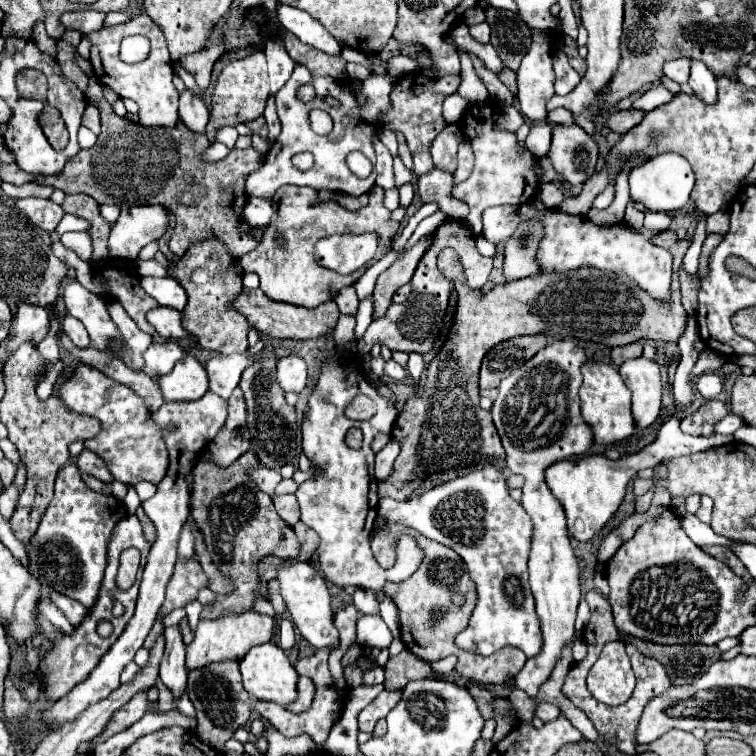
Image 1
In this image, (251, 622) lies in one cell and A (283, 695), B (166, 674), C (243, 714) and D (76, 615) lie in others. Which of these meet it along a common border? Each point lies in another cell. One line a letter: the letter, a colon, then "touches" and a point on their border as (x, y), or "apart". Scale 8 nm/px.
A: touches (253, 646)
B: touches (185, 659)
C: touches (214, 661)
D: apart

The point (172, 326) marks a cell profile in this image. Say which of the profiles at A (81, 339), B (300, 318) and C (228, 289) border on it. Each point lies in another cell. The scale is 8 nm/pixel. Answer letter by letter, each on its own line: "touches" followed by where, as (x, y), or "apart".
A: apart
B: apart
C: touches (186, 329)

